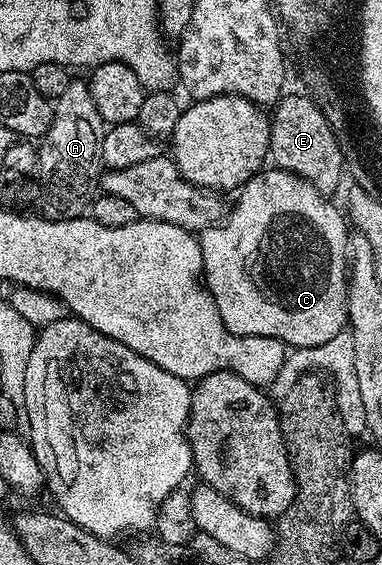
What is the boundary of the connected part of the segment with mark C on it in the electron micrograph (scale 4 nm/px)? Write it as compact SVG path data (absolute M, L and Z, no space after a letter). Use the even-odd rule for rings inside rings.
M261 169L257 175L250 177L244 186L239 188L235 196L236 204L231 204L225 218L221 219L215 227L207 227L199 232L198 238L202 249L202 265L204 266L204 281L209 293L212 294L214 305L222 317L224 327L232 335L257 335L258 337L274 337L281 339L289 348L312 347L325 345L340 331L345 330L348 322L348 236L350 234L346 215L331 202L329 196L324 195L314 185L304 179L292 175L289 171L279 169Z

